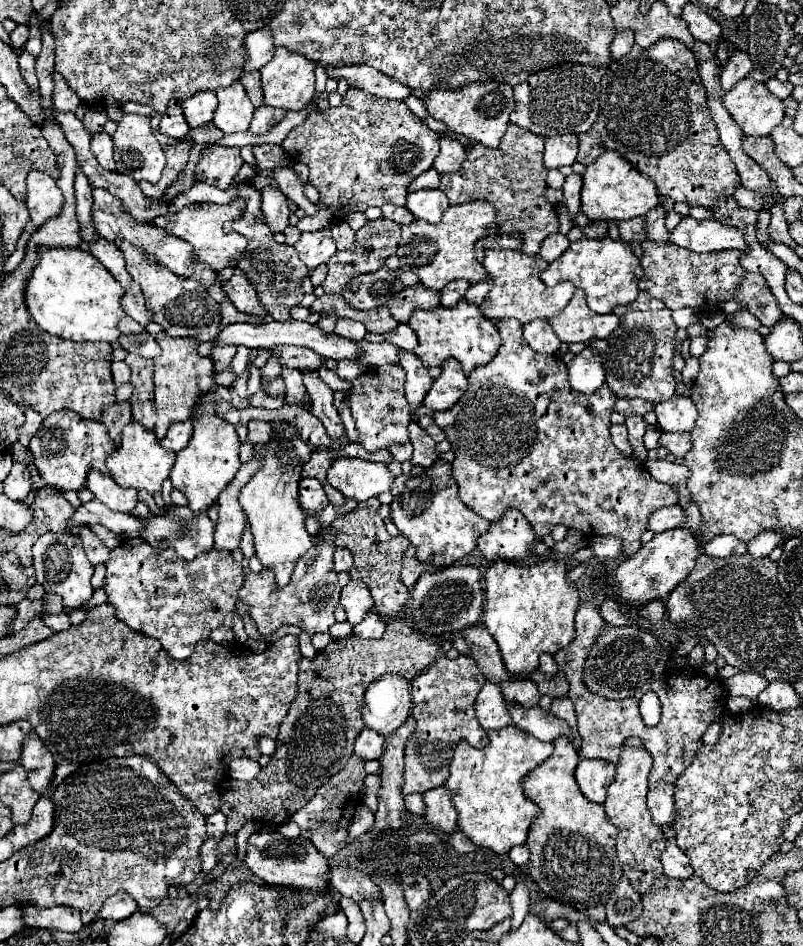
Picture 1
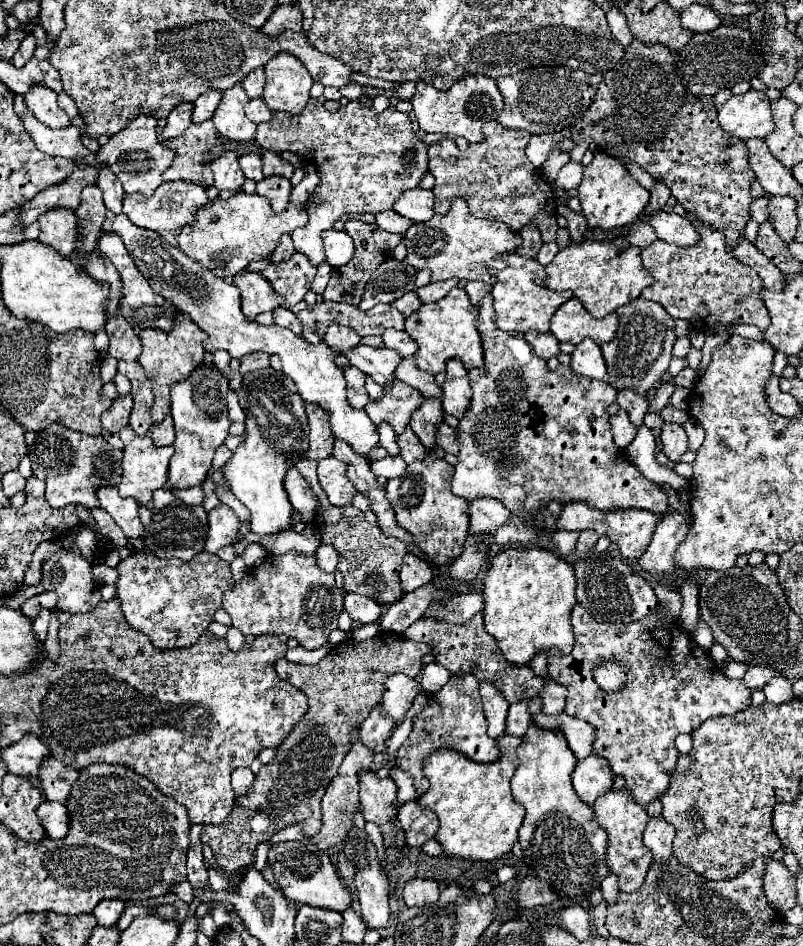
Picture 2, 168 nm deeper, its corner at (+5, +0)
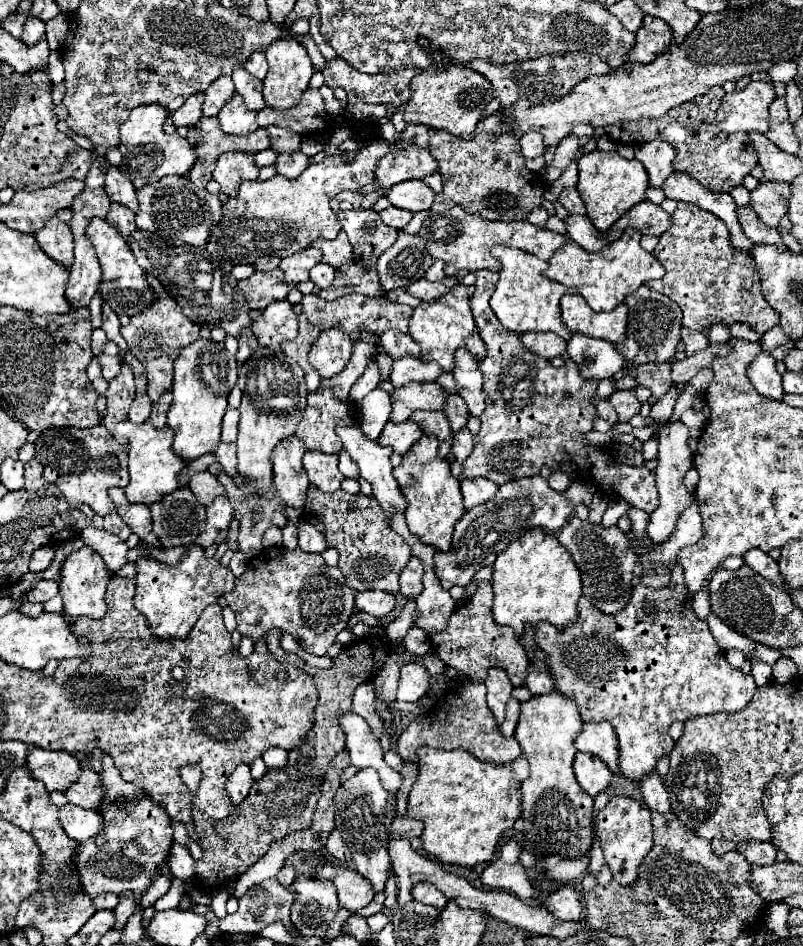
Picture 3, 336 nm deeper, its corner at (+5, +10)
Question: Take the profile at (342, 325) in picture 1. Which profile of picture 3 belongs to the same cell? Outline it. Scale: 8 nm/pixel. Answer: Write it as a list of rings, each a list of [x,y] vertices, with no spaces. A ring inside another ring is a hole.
[[[338,328],[322,330],[318,340],[312,344],[312,350],[308,354],[310,364],[318,370],[322,378],[330,378],[348,364],[352,354],[352,340],[350,336],[344,336]]]

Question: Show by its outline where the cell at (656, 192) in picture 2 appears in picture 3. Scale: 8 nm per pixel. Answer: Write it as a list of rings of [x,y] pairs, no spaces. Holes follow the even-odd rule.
[[[650,142],[642,144],[634,150],[636,160],[640,160],[650,176],[650,186],[660,188],[664,180],[672,174],[672,160],[676,156],[676,150],[668,142]]]

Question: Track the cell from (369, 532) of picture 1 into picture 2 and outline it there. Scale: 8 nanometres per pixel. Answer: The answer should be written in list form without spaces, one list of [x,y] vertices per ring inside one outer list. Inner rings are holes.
[[[308,482],[308,484],[318,498],[314,526],[318,528],[322,542],[332,544],[340,554],[338,570],[344,578],[344,590],[360,596],[368,596],[382,606],[392,606],[394,602],[398,602],[404,596],[398,578],[398,572],[402,568],[402,558],[406,554],[404,544],[398,538],[384,536],[376,524],[368,524],[364,520],[364,512],[356,510],[352,504],[340,508],[332,506],[328,498],[324,498],[324,490],[320,490],[318,482]]]

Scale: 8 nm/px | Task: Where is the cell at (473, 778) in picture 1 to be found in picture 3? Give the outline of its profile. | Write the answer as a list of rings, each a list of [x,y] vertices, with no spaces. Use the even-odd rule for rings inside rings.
[[[418,748],[418,780],[408,796],[408,814],[424,822],[422,846],[440,862],[476,866],[492,860],[500,836],[520,818],[520,782],[528,776],[524,756],[510,764],[480,762],[466,750]]]

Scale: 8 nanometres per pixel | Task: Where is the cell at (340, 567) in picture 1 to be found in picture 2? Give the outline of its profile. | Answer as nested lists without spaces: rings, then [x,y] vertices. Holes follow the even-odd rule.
[[[320,544],[318,550],[314,552],[314,558],[316,558],[316,564],[326,572],[334,572],[338,566],[338,554],[336,554],[334,546]]]

